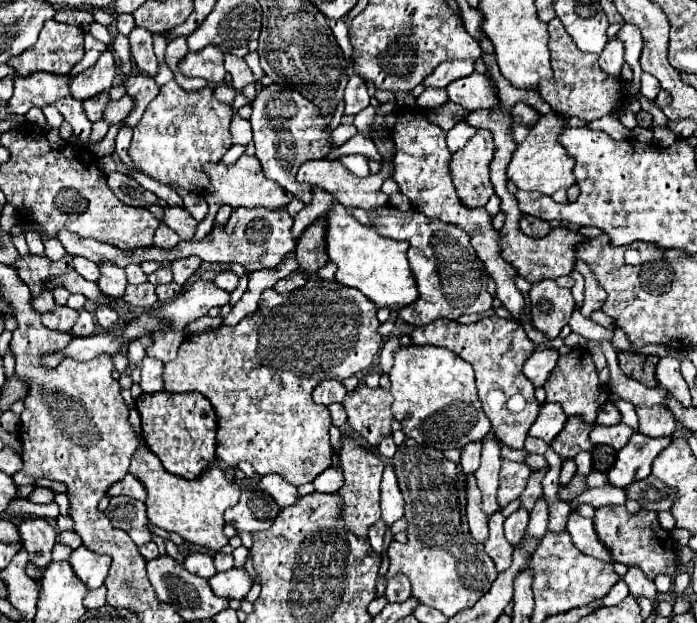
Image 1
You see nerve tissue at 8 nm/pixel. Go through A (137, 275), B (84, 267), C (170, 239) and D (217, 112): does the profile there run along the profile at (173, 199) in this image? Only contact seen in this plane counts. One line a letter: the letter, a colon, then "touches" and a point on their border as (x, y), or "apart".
A: apart
B: apart
C: apart
D: touches (153, 179)

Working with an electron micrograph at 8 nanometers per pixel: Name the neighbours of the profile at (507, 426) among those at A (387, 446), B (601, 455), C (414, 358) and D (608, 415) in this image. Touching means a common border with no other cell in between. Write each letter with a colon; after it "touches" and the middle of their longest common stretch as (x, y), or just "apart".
A: apart
B: apart
C: touches (473, 375)
D: apart

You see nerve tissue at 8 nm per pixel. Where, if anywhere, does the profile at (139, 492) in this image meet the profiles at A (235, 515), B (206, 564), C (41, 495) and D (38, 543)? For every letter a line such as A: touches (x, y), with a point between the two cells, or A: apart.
A: apart
B: apart
C: apart
D: apart

